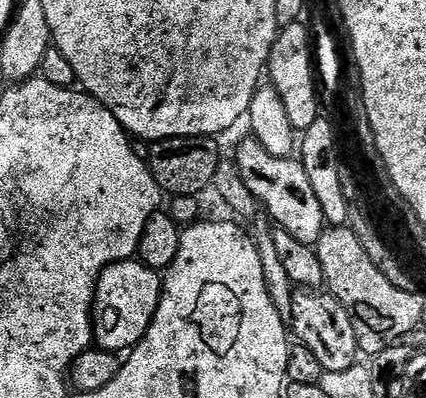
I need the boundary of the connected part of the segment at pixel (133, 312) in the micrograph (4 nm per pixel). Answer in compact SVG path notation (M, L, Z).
M127 263L110 264L105 271L99 273L99 278L96 280L93 289L93 299L89 304L91 332L95 335L94 347L104 352L113 352L116 354L126 353L142 340L145 333L147 333L148 324L151 323L153 315L153 292L151 296L152 273L142 263Z

